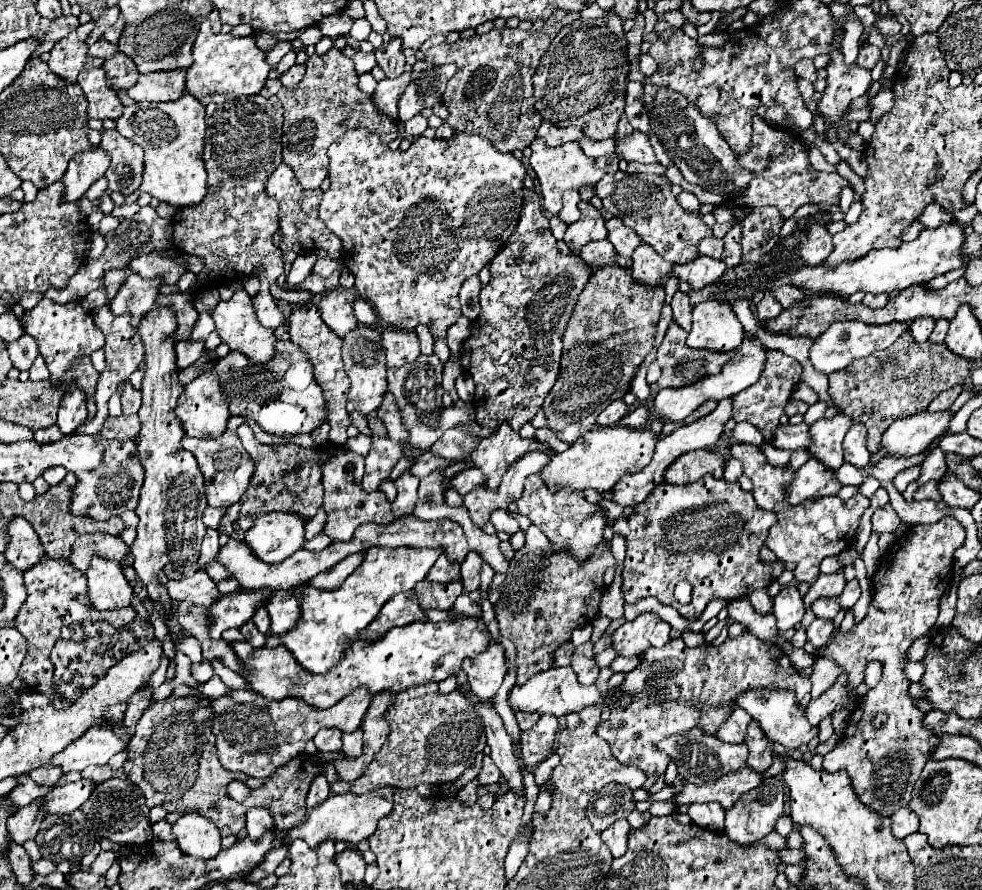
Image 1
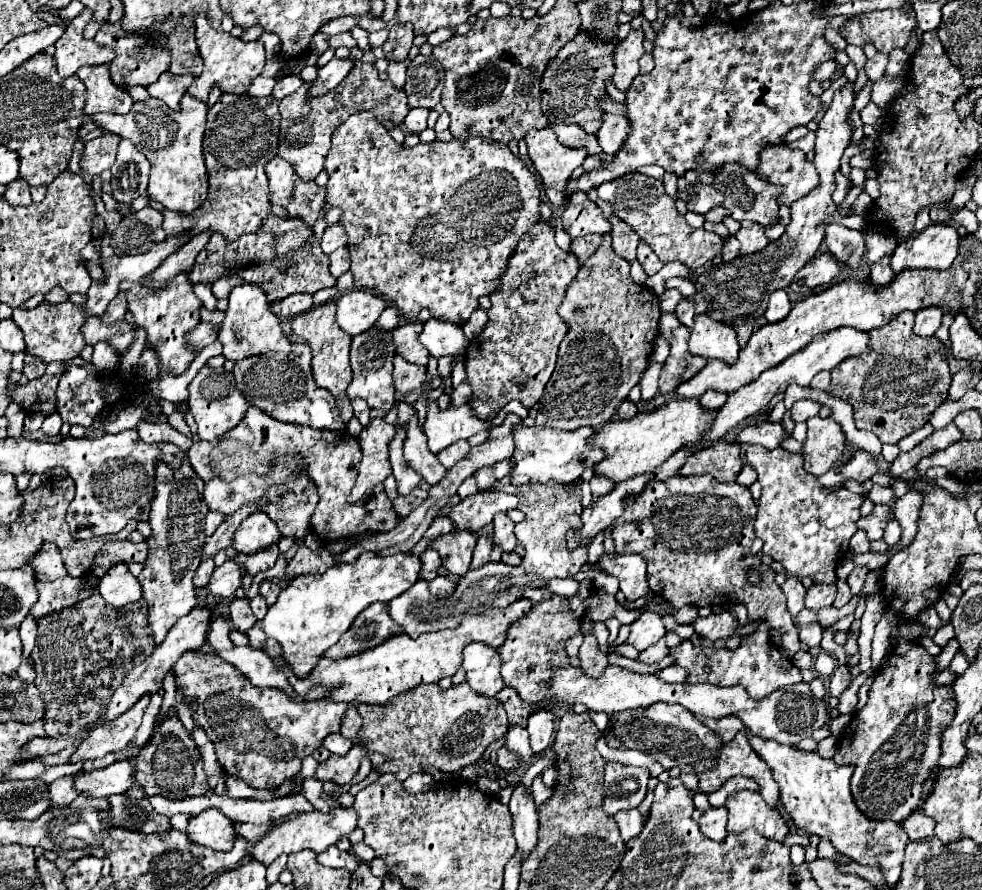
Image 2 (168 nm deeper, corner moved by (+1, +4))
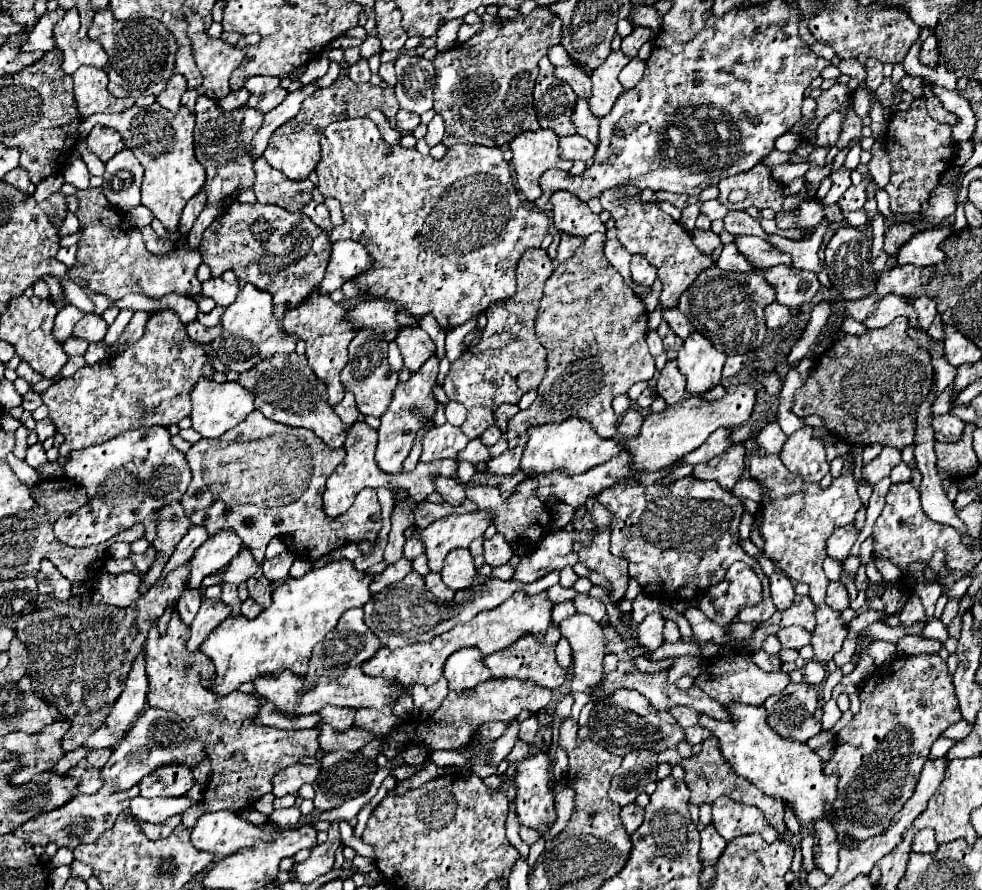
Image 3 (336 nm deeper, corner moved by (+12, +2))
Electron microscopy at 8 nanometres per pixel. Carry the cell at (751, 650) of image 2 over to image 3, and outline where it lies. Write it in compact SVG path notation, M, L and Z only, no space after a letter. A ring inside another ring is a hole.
M737 653L735 658L730 660L725 656L718 656L712 659L697 678L697 686L711 698L715 698L721 704L741 700L745 704L761 706L769 696L779 694L789 684L787 672L763 672L757 664L753 664L751 654Z

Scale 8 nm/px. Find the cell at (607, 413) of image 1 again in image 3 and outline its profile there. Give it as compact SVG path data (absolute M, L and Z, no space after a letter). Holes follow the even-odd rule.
M629 408L627 412L625 412L625 416L621 418L621 422L619 422L619 436L623 436L623 438L631 438L631 436L637 436L639 434L639 430L641 430L641 422L643 422L643 412L639 412L639 410L635 410L635 408Z

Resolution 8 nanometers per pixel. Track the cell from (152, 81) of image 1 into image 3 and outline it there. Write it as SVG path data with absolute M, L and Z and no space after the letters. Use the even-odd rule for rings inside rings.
M175 74L167 86L167 90L163 90L159 96L157 96L157 102L167 108L169 112L177 112L179 106L181 106L181 96L183 92L187 90L187 82L181 74Z

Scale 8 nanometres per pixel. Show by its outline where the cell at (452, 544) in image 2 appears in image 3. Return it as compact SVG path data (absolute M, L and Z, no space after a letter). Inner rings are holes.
M457 548L447 554L447 566L443 566L441 577L454 592L471 588L475 582L475 574L477 574L477 568L469 550Z

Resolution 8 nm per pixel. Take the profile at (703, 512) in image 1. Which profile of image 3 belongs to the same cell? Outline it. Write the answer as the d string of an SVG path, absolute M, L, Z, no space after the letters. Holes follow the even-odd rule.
M679 478L671 484L653 484L653 486L625 486L625 484L615 484L611 488L601 490L597 496L599 502L611 512L611 552L619 558L629 560L629 578L635 578L641 588L659 598L659 600L683 600L683 602L693 602L697 600L707 588L715 586L721 582L725 576L725 570L741 560L753 572L761 578L763 584L763 602L757 606L747 606L739 612L741 622L765 622L769 620L777 608L771 600L769 594L769 578L763 574L755 558L751 558L741 546L739 546L739 520L743 514L743 502L733 496L731 492L723 490L717 482L713 480L697 480L697 478Z

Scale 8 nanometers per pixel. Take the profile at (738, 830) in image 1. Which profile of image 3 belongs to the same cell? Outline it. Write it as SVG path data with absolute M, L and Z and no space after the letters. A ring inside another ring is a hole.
M721 796L713 802L713 826L727 842L745 834L761 834L765 842L779 838L779 832L765 822L761 810L733 802L729 796Z

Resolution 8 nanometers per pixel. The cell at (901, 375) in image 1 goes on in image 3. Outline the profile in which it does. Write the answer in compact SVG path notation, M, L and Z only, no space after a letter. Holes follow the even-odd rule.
M895 318L889 326L879 330L867 330L861 336L845 334L845 338L839 338L833 342L829 350L825 350L817 360L807 376L805 384L795 392L793 396L793 414L799 418L817 414L823 418L823 424L829 428L829 432L845 440L849 446L869 446L869 444L881 444L881 446L893 446L893 448L905 448L913 444L915 434L915 418L917 418L917 406L929 396L931 384L933 384L933 366L931 356L927 350L923 350L909 334L907 334L909 322L907 318Z

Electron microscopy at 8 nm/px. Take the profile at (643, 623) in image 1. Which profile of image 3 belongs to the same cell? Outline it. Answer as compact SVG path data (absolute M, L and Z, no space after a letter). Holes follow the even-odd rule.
M653 612L635 628L635 640L653 652L665 642L663 626L665 618L659 612Z

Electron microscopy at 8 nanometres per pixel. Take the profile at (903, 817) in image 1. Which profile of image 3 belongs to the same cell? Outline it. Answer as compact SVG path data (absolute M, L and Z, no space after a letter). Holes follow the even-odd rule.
M929 828L917 832L917 836L913 838L913 852L925 854L925 852L937 852L937 848L939 848L939 844L935 842L935 834Z

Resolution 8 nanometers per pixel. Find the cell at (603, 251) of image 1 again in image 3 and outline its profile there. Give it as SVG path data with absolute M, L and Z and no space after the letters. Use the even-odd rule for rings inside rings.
M561 232L561 244L559 244L559 250L557 250L557 262L565 262L567 258L571 258L575 254L575 250L581 246L581 238L579 236L571 236L571 234L565 234Z

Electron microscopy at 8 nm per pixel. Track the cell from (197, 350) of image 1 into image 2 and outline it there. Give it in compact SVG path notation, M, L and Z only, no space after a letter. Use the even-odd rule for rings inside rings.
M200 322L192 332L186 334L186 344L196 348L196 350L202 350L204 346L212 344L218 336L218 328L214 324L208 324L208 322Z

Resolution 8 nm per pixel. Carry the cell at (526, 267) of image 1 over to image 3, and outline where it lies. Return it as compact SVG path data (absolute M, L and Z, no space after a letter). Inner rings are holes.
M527 250L517 264L517 294L507 302L493 304L485 312L487 326L481 334L481 342L477 346L469 346L455 362L451 362L443 390L451 400L461 402L467 408L467 420L463 422L461 430L471 440L479 438L489 426L495 424L495 410L501 404L519 404L521 396L537 388L543 380L547 368L545 348L541 346L533 328L543 286L551 272L553 262L545 250Z

